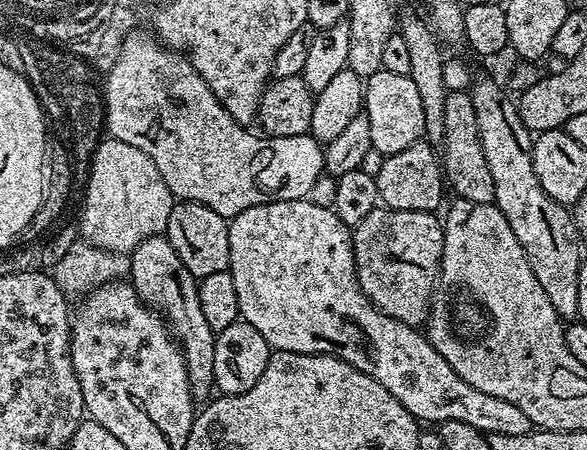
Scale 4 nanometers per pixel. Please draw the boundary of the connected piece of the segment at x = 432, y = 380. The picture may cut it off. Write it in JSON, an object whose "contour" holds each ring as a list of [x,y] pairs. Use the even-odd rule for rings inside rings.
{"contour":[[[307,198],[305,200],[289,200],[288,202],[272,202],[264,206],[252,206],[252,210],[244,210],[244,214],[236,214],[229,221],[228,254],[230,255],[230,266],[228,271],[232,274],[232,283],[236,286],[239,317],[248,321],[252,326],[256,326],[256,330],[260,330],[260,334],[264,334],[264,338],[270,344],[271,349],[279,352],[295,352],[296,354],[320,354],[323,352],[348,362],[348,366],[360,370],[364,374],[374,376],[376,382],[380,382],[380,386],[384,386],[384,390],[388,390],[388,394],[392,394],[392,398],[396,398],[396,402],[400,402],[400,406],[404,406],[404,410],[411,412],[414,419],[419,422],[431,420],[429,423],[437,426],[444,423],[445,420],[451,420],[452,422],[468,422],[468,426],[476,426],[476,430],[487,434],[528,434],[532,430],[532,425],[530,419],[524,414],[524,410],[520,410],[520,406],[516,406],[513,402],[504,402],[504,398],[484,394],[484,390],[476,390],[476,386],[468,386],[468,382],[464,382],[464,378],[460,378],[460,374],[456,374],[456,370],[452,370],[452,366],[448,366],[448,362],[444,362],[444,358],[440,358],[438,351],[430,345],[429,340],[417,327],[384,314],[362,293],[356,278],[354,241],[351,229],[344,222],[340,222],[340,218],[334,213],[333,207],[326,205],[325,208],[324,205],[313,204],[312,201],[313,199]]]}

